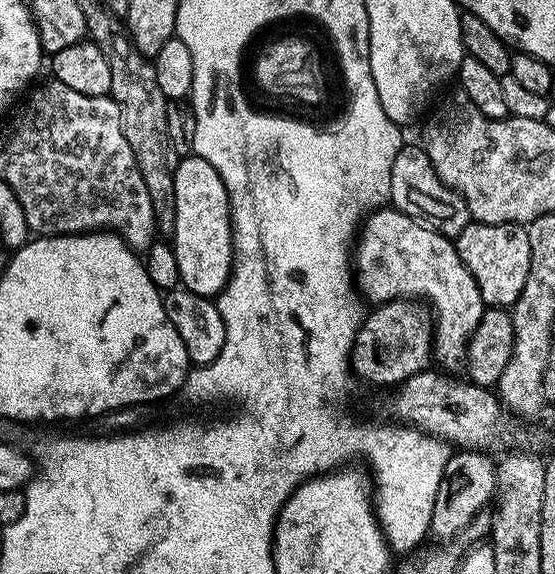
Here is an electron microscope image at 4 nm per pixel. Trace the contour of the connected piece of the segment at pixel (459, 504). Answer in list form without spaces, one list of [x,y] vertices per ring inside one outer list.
[[[454,451],[451,452],[448,463],[442,472],[440,479],[440,491],[436,491],[436,495],[429,502],[428,508],[432,511],[432,519],[430,520],[429,536],[435,537],[435,542],[450,543],[454,536],[465,534],[466,528],[472,523],[472,519],[477,513],[483,512],[487,508],[486,504],[495,500],[498,493],[498,470],[496,461],[493,456],[485,452],[471,451]]]

